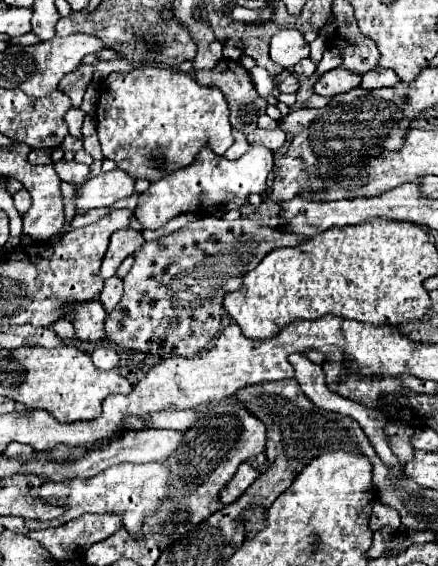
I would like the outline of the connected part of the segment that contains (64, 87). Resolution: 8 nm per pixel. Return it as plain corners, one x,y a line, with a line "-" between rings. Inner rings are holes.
79,65
75,71
67,73
61,83
59,83
59,89
71,97
71,103
73,107
79,107
81,105
81,99
85,95
85,89
89,85
93,77
93,65

